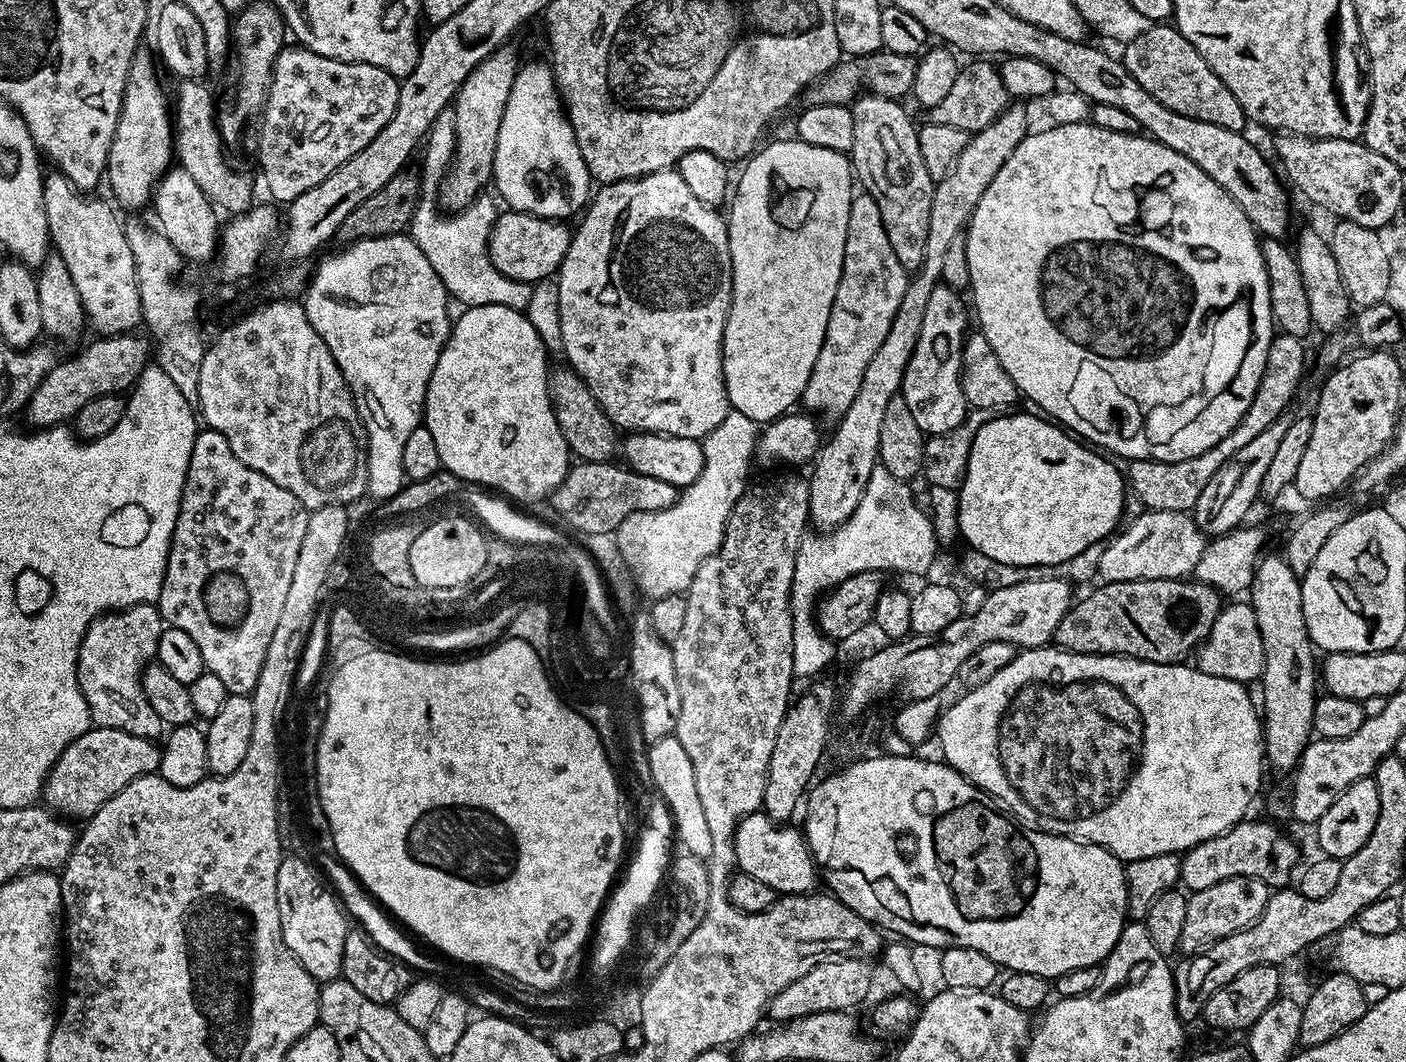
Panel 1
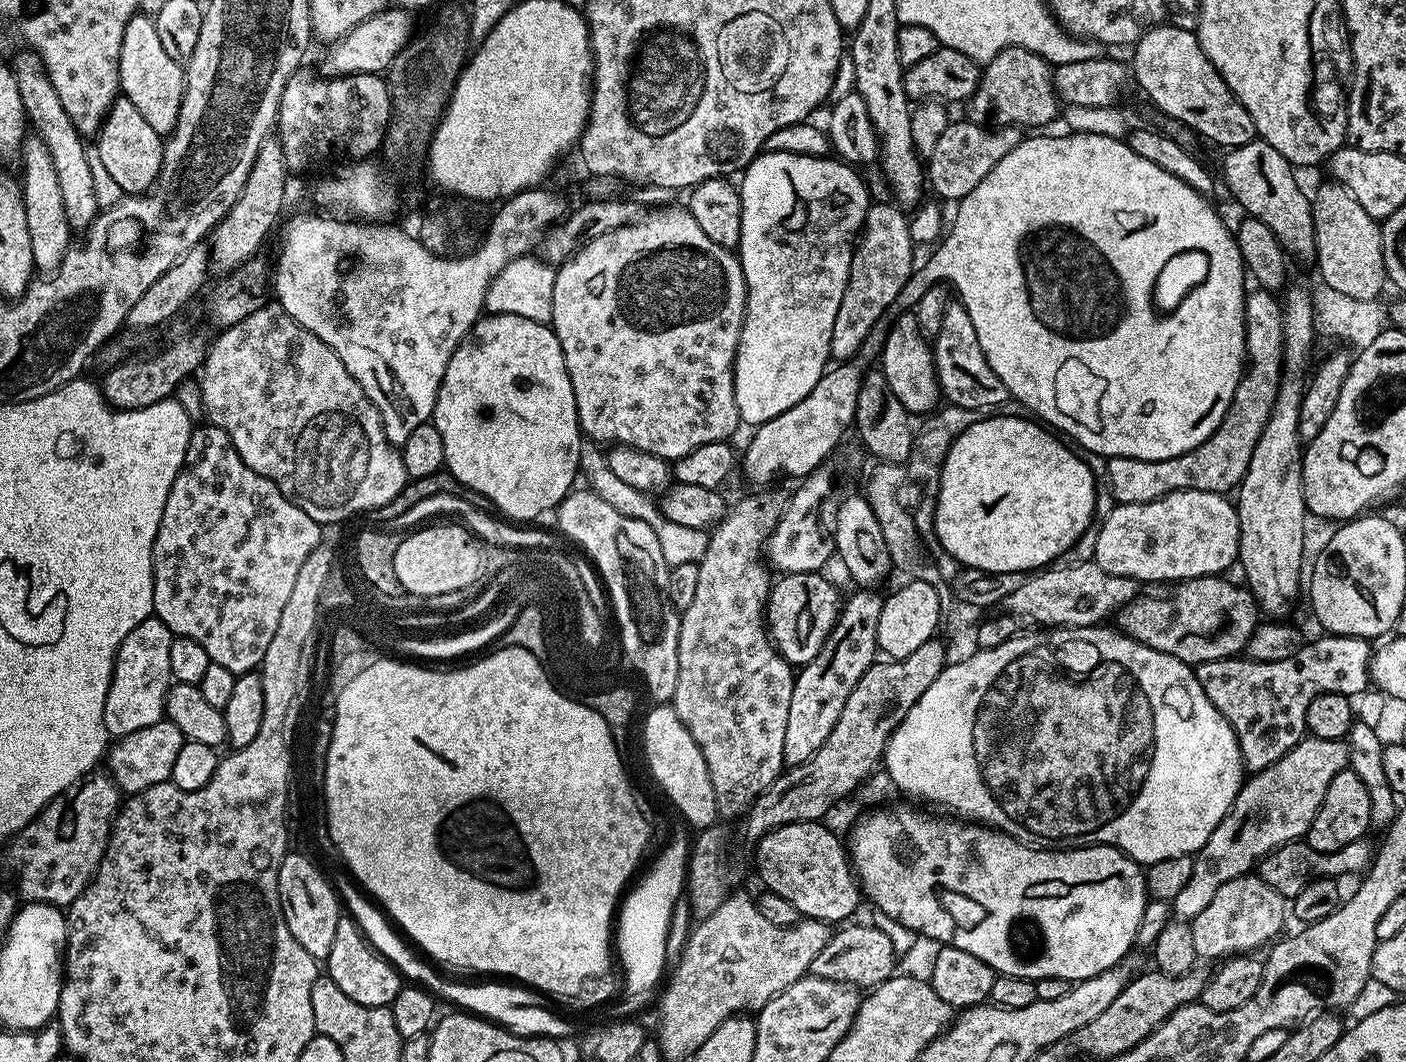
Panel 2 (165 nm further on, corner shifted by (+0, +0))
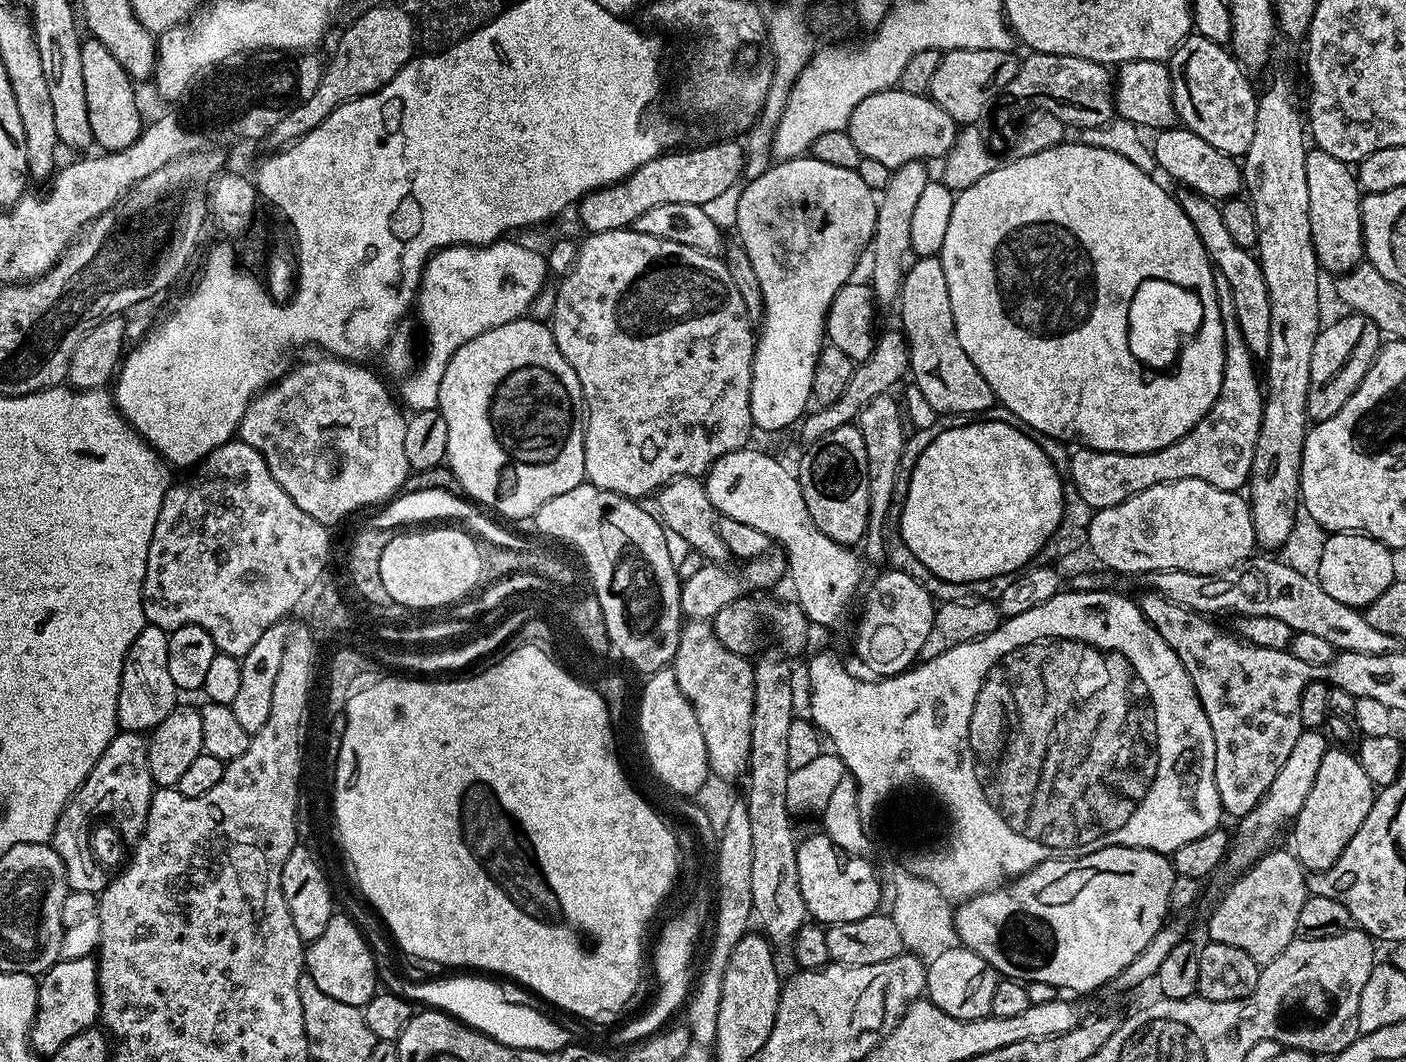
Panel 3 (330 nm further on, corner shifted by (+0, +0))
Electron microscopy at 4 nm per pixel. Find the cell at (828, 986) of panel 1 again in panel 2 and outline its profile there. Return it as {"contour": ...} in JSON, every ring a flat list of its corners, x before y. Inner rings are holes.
{"contour":[[871,922,851,924,844,926,849,928,833,931,830,942,826,942,818,958,814,958,810,972,827,980,851,984,854,988,871,990,894,975,898,968,898,955,886,934]]}

